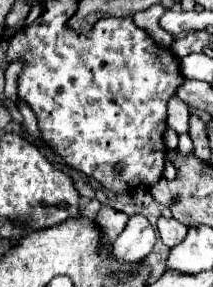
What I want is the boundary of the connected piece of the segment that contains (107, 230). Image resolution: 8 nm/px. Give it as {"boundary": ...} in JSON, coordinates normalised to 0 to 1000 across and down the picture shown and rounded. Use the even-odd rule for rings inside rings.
{"boundary":[[[474,718],[474,732],[455,739],[455,760],[446,774],[465,780],[465,794],[484,801],[484,822],[493,822],[493,843],[521,843],[577,808],[577,787],[596,780],[596,746],[587,739],[559,739],[521,718]]]}

